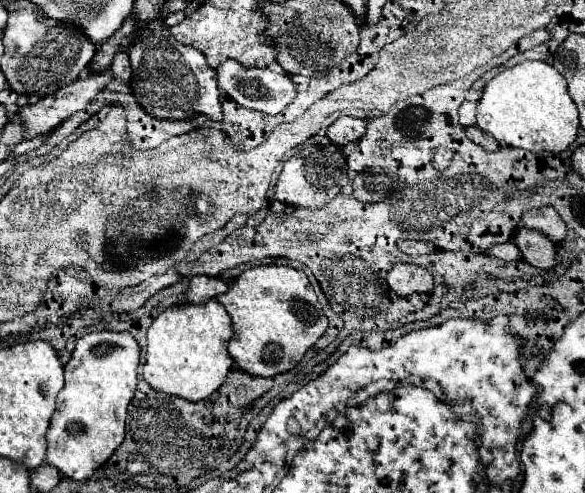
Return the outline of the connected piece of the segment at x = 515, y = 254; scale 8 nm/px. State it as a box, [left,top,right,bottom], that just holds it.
[487,241,521,261]

